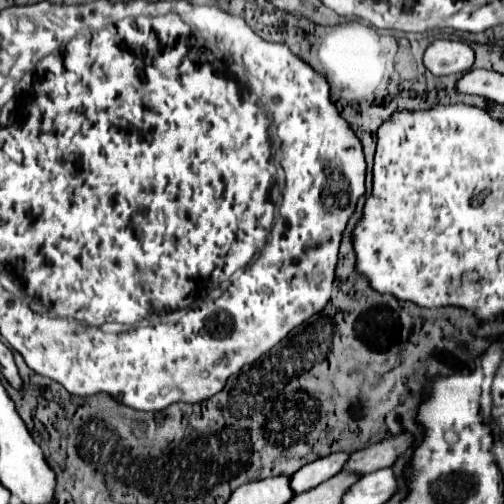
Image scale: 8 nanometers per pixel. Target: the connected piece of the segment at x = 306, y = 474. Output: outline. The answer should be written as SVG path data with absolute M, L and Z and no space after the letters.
M332 453L328 457L322 457L314 463L308 463L304 467L300 467L292 477L290 477L290 485L294 489L294 493L304 493L316 485L320 485L322 481L334 477L342 465L346 463L348 455L346 453Z

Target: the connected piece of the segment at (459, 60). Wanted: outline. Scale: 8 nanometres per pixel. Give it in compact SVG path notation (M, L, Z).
M438 39L424 53L424 67L434 75L466 73L474 63L474 51L462 41Z

